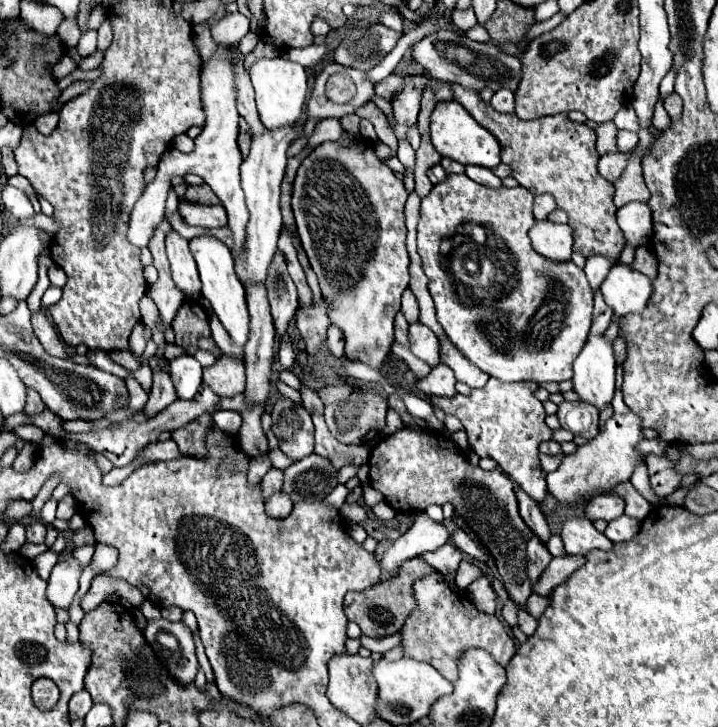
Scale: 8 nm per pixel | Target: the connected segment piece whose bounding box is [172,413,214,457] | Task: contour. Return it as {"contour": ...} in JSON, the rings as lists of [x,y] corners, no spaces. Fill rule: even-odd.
{"contour":[[[208,413],[200,415],[198,419],[190,421],[188,425],[180,427],[178,431],[174,431],[172,439],[178,443],[178,447],[184,455],[206,457],[206,445],[202,445],[202,437],[206,437],[212,423],[214,423],[212,415],[208,415]]]}

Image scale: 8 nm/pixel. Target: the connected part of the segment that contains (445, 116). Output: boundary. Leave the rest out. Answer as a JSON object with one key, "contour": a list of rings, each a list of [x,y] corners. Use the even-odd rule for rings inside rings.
{"contour":[[[442,101],[434,107],[434,115],[430,115],[430,141],[442,157],[450,157],[462,165],[482,165],[492,169],[500,163],[500,143],[496,137],[478,125],[458,101]]]}

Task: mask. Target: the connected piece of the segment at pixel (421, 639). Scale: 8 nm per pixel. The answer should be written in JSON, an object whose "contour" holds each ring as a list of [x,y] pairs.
{"contour":[[[434,571],[418,579],[414,583],[414,599],[416,609],[400,629],[406,657],[430,663],[452,683],[458,679],[458,659],[466,649],[486,649],[502,667],[514,657],[516,647],[504,623],[496,615],[486,615],[474,609],[466,591],[456,587],[454,575]]]}

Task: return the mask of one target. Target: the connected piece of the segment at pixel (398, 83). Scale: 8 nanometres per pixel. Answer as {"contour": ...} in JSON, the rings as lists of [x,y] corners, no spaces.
{"contour":[[[392,73],[380,85],[376,85],[376,95],[390,101],[390,97],[394,97],[394,93],[398,93],[398,89],[402,89],[402,77],[398,73]]]}

